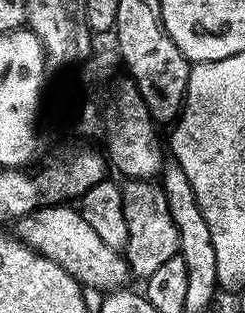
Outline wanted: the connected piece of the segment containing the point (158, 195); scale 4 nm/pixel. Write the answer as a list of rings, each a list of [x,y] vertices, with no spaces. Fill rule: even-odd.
[[[130,178],[121,186],[123,216],[127,216],[127,244],[124,248],[129,273],[134,279],[144,280],[164,262],[178,257],[177,232],[161,184],[148,178]]]

